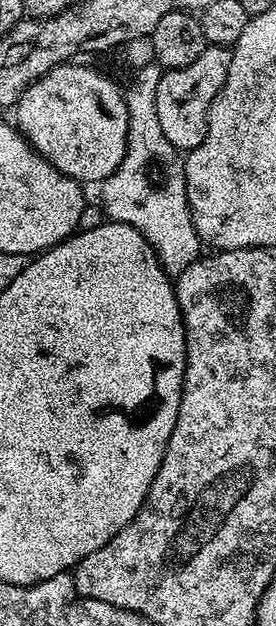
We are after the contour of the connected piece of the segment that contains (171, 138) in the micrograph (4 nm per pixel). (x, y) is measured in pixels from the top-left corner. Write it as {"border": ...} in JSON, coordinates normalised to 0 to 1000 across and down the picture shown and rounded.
{"border":[[[746,73],[736,86],[692,99],[692,105],[587,113],[562,150],[562,174],[572,176],[591,216],[627,238],[696,240],[728,232],[736,220],[750,220],[764,163],[822,131],[822,112],[841,91],[826,75]]]}

